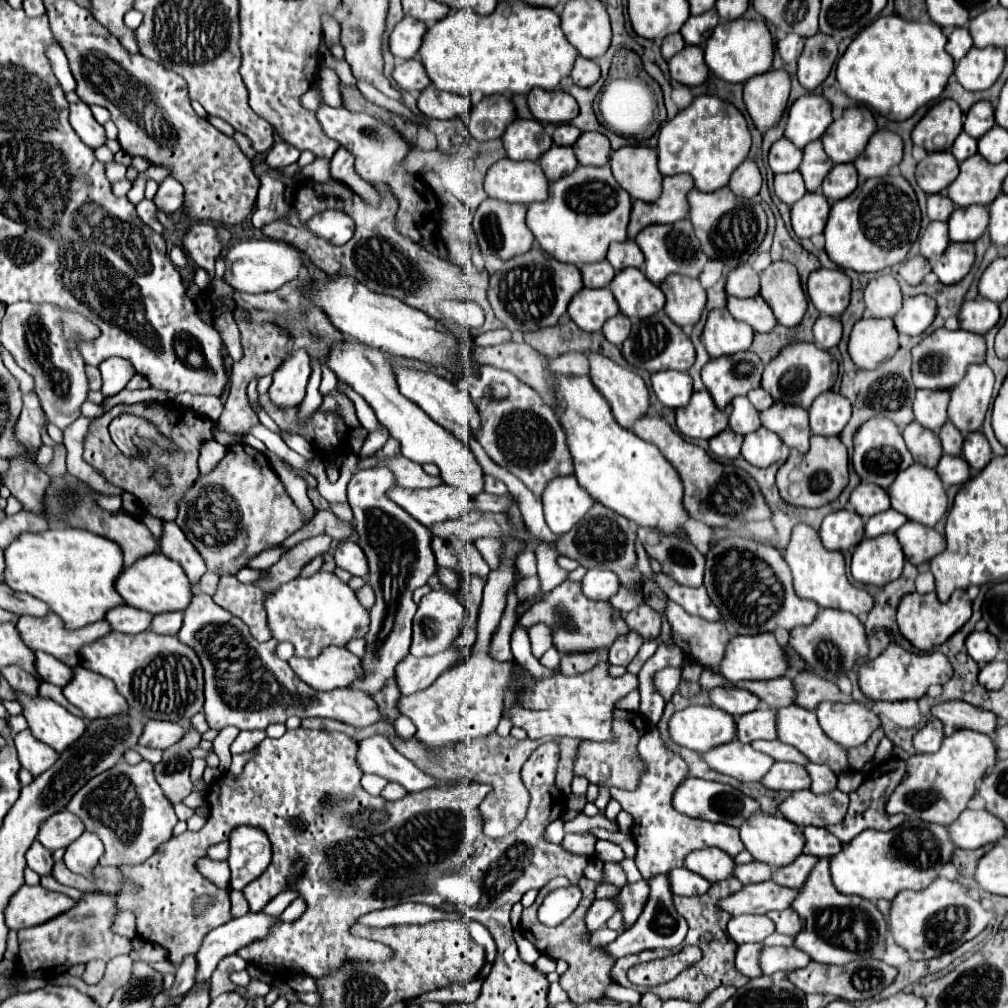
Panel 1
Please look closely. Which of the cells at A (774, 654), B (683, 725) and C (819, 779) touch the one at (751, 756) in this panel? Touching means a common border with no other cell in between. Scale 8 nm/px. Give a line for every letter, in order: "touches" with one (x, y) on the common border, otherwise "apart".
A: apart
B: touches (717, 745)
C: apart

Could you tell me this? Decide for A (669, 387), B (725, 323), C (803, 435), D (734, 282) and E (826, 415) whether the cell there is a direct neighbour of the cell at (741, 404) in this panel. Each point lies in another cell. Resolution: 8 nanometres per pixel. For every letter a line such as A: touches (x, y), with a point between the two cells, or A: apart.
A: apart
B: apart
C: touches (759, 419)
D: apart
E: apart

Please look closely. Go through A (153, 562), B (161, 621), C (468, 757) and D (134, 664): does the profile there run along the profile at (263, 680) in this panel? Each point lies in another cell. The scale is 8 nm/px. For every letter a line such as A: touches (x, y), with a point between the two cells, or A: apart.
A: touches (189, 602)
B: touches (182, 622)
C: touches (340, 721)
D: touches (201, 665)

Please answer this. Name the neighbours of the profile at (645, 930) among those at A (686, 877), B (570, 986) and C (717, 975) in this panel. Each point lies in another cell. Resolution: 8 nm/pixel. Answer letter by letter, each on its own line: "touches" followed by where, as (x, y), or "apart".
A: touches (668, 884)
B: touches (606, 954)
C: touches (682, 916)

